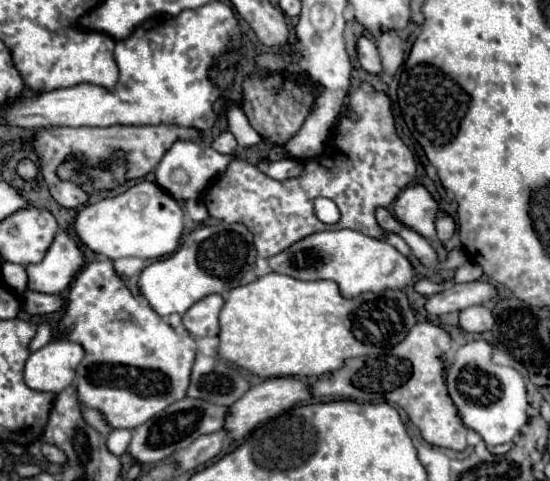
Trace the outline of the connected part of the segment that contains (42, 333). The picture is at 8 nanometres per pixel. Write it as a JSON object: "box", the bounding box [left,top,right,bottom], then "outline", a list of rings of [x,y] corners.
{"box":[31,324,53,352],"outline":[[[41,324],[41,326],[37,328],[37,334],[35,334],[33,342],[31,342],[31,352],[39,350],[39,348],[41,348],[43,344],[47,344],[51,338],[53,338],[53,330],[51,330],[51,326],[49,326],[49,324]]]}

